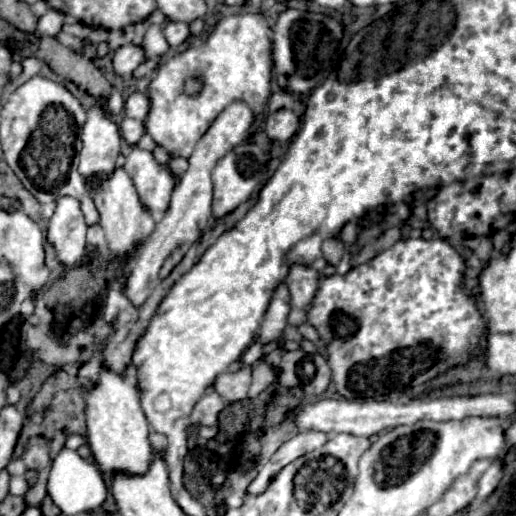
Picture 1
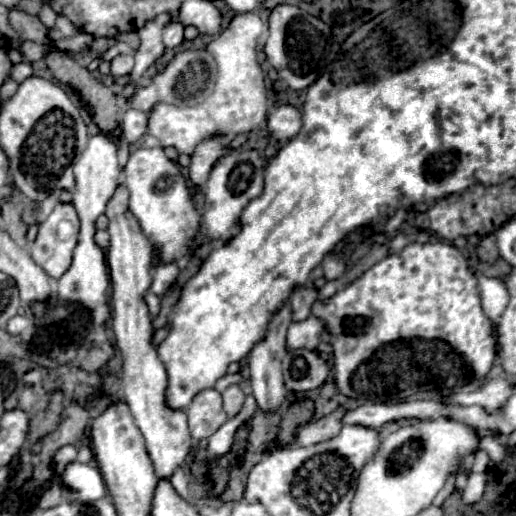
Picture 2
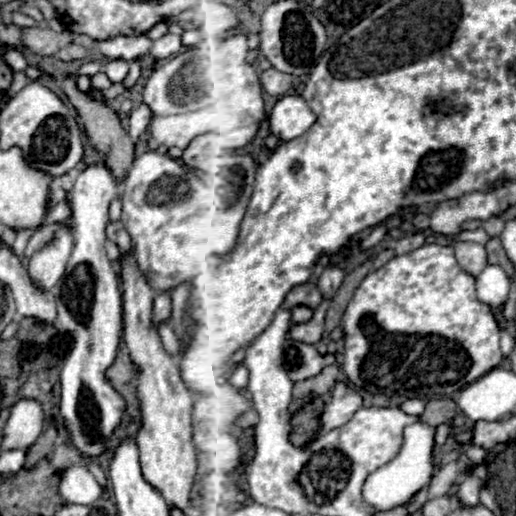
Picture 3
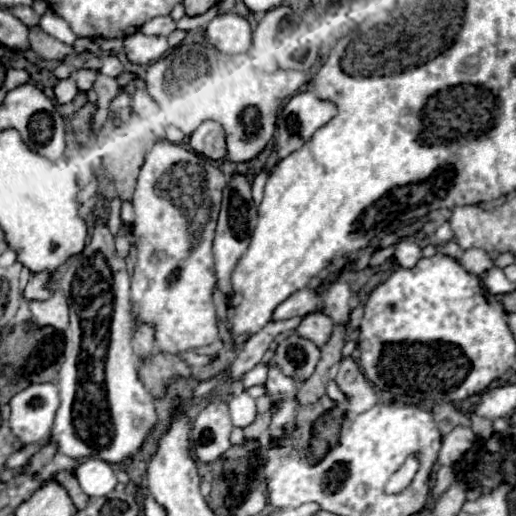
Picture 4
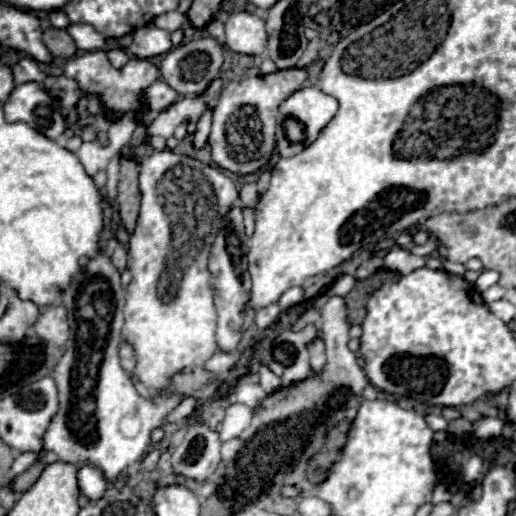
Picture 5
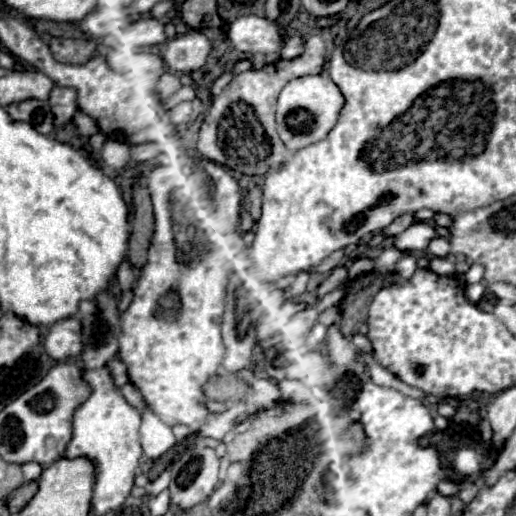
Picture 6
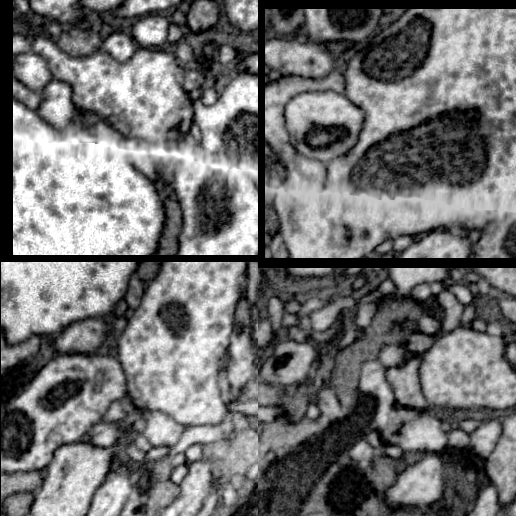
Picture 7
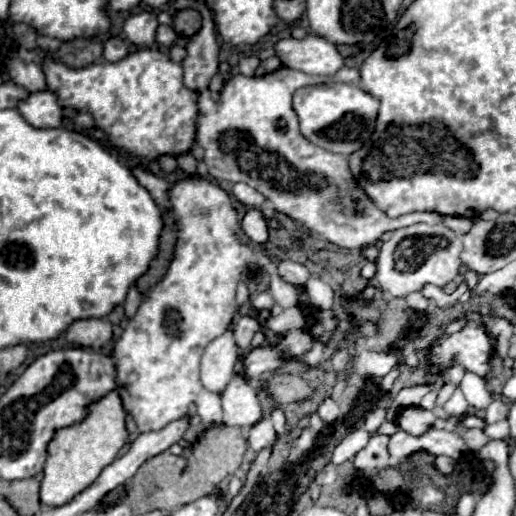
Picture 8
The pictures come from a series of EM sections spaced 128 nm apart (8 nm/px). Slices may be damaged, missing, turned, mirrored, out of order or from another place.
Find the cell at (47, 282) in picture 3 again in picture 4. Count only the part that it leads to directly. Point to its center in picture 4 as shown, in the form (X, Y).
(36, 289)

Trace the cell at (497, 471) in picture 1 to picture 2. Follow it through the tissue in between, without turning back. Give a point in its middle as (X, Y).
(474, 490)

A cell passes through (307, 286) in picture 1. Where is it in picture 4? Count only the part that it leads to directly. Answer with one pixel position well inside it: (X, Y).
(317, 328)

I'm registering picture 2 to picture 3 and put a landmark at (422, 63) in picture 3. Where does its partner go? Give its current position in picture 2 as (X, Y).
(422, 68)

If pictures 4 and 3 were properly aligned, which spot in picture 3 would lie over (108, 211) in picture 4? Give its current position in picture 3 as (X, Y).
(101, 219)

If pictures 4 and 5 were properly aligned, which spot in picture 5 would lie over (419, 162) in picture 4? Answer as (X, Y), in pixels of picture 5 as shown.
(412, 165)

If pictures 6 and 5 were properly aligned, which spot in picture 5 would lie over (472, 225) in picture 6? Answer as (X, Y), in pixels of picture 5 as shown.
(475, 232)

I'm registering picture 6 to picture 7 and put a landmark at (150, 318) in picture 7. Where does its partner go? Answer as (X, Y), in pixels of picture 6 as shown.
(146, 321)

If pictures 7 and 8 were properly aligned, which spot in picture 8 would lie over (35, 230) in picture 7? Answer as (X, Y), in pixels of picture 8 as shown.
(16, 233)

